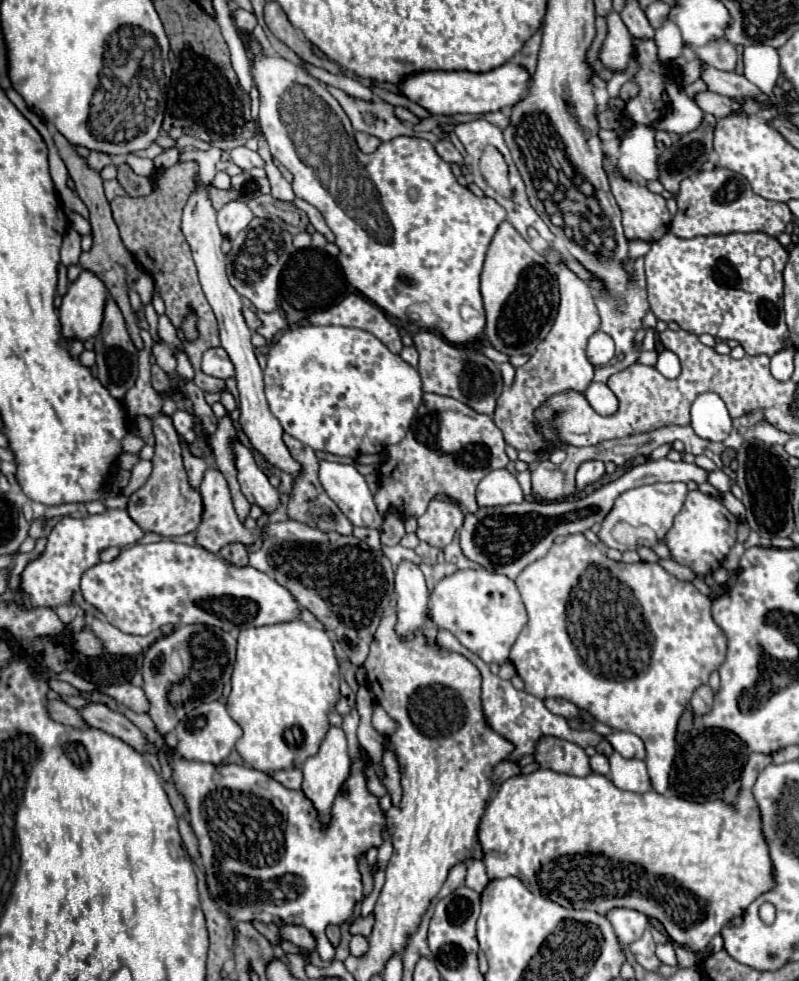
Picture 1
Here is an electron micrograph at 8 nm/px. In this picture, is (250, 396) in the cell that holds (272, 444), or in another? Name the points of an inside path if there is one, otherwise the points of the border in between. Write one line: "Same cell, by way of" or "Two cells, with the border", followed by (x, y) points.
Same cell, by way of (258, 422)

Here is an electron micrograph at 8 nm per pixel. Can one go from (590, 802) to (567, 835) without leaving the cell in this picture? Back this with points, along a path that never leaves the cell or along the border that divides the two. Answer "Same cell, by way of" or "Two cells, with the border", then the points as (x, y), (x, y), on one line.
Same cell, by way of (581, 820)

